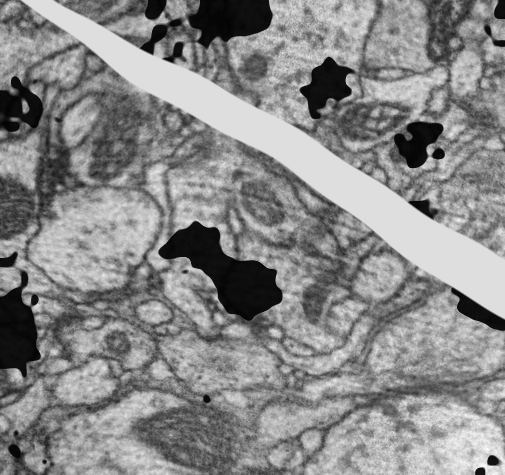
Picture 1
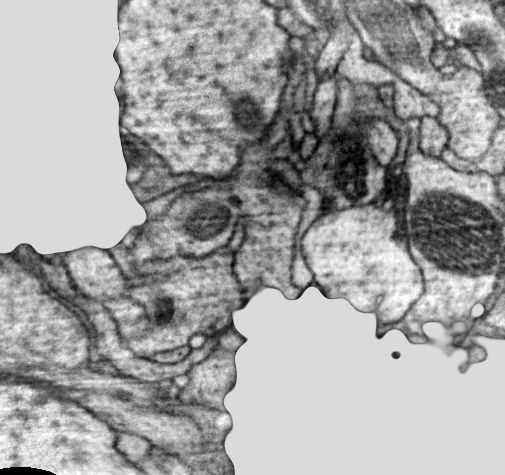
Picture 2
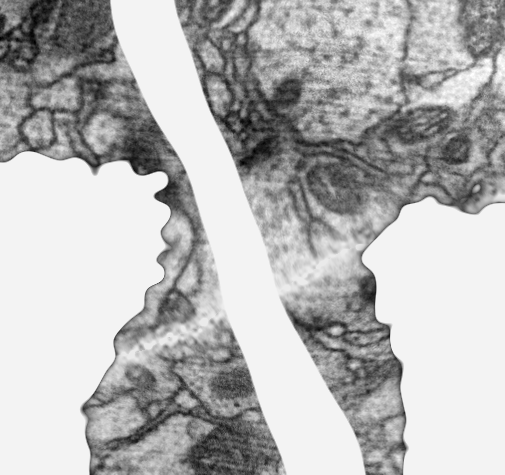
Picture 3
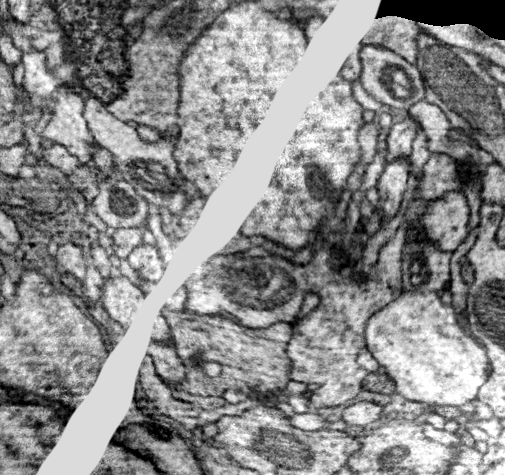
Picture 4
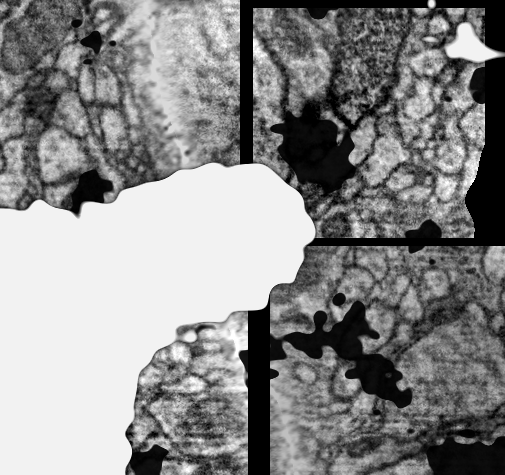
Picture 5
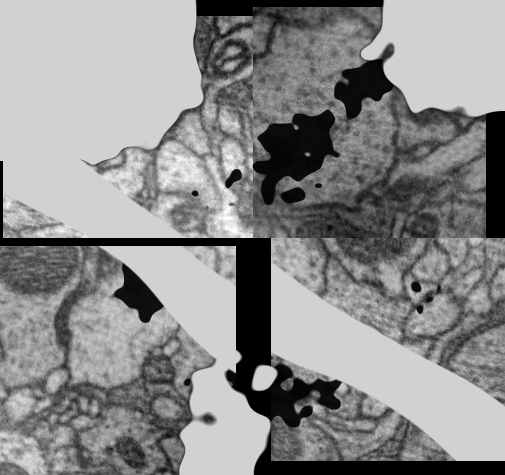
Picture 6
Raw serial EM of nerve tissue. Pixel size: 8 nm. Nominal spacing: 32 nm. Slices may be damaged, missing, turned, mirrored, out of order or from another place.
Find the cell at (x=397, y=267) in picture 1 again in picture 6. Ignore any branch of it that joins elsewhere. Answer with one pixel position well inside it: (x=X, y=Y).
(x=433, y=316)

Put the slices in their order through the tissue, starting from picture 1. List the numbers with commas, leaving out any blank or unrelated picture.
1, 2, 3, 4, 5, 6

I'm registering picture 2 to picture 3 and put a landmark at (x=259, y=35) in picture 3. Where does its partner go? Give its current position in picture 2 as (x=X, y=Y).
(x=276, y=42)

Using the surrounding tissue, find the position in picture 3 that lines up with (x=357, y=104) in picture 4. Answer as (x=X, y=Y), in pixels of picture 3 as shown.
(x=252, y=25)

